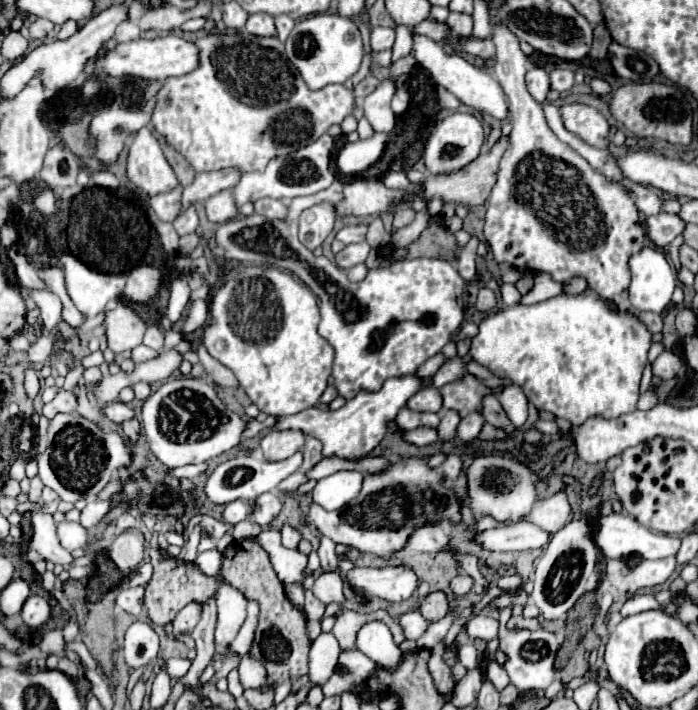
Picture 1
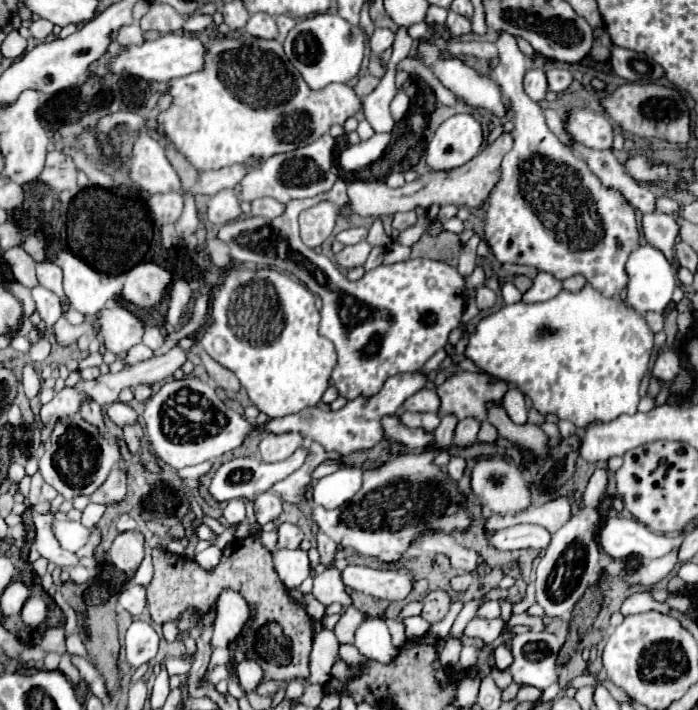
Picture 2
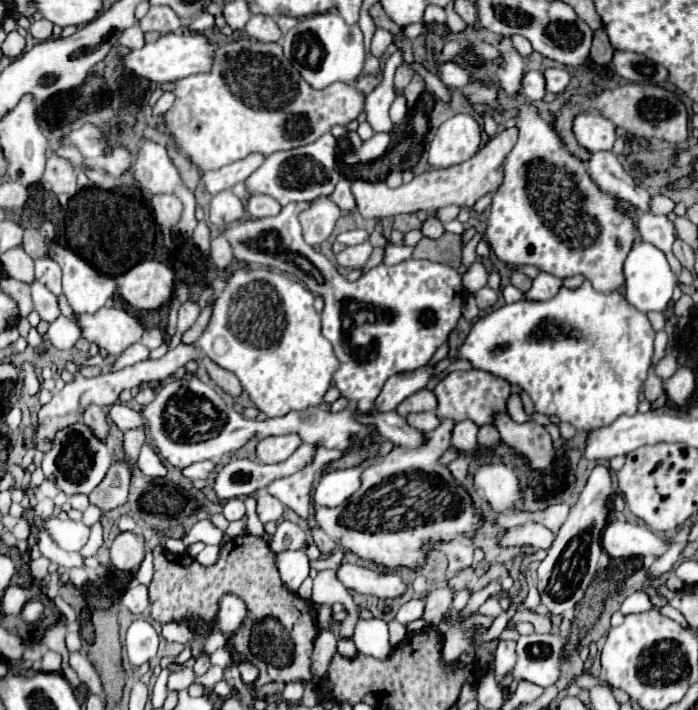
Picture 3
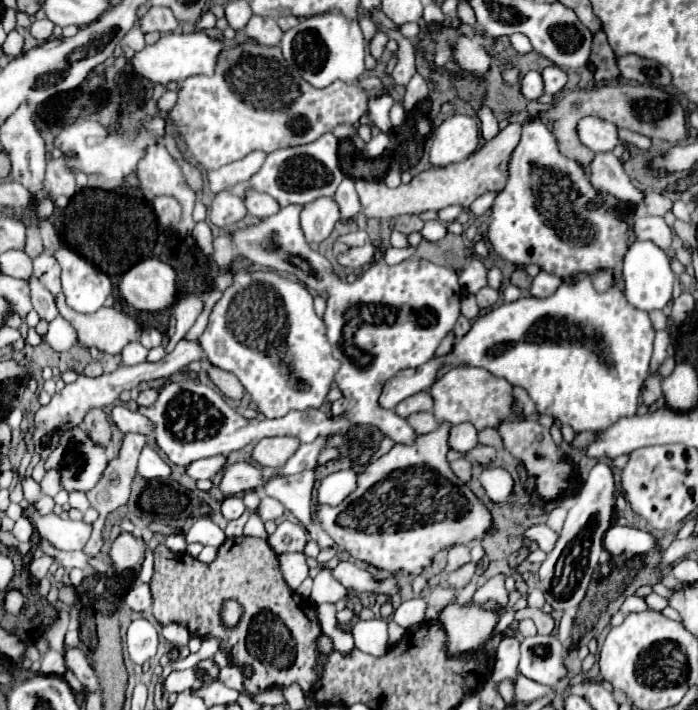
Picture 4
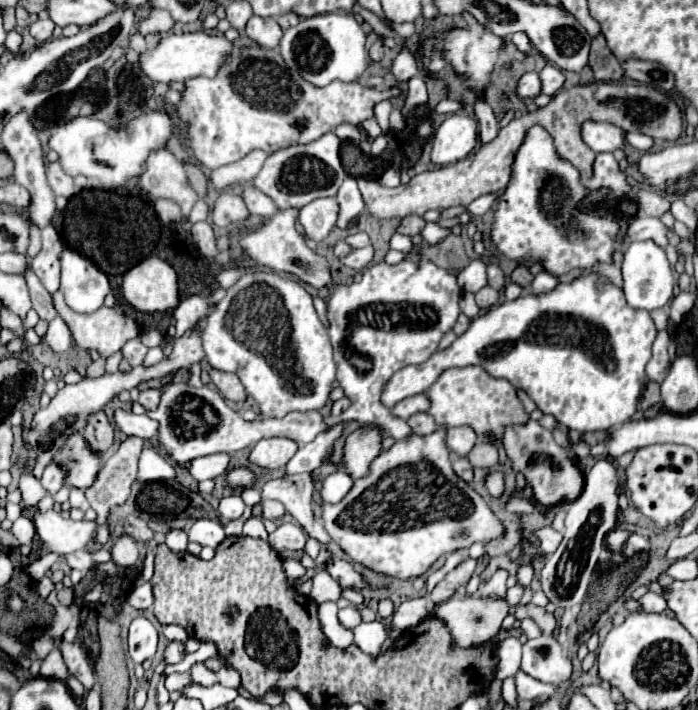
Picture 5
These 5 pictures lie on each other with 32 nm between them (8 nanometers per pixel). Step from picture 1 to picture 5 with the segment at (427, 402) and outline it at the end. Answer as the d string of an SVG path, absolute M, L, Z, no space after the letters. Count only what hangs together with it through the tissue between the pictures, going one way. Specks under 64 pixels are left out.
M416 394L416 396L410 396L410 398L402 400L402 402L398 402L392 408L392 414L398 416L398 418L408 420L412 414L428 412L428 410L430 410L430 400L426 400L426 394Z

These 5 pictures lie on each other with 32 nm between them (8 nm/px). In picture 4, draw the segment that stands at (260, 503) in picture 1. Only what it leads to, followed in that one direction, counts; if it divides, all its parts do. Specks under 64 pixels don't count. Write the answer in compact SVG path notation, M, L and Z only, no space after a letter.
M262 496L260 498L260 506L258 506L258 516L262 518L262 522L268 522L268 520L278 520L280 516L284 514L284 506L270 498L270 496Z

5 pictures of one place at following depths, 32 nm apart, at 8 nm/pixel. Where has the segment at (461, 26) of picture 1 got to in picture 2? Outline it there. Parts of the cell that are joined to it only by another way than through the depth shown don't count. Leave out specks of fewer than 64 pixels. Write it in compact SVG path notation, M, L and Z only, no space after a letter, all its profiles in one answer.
M450 12L450 20L448 20L448 28L450 28L450 34L452 36L464 36L470 32L470 20Z

